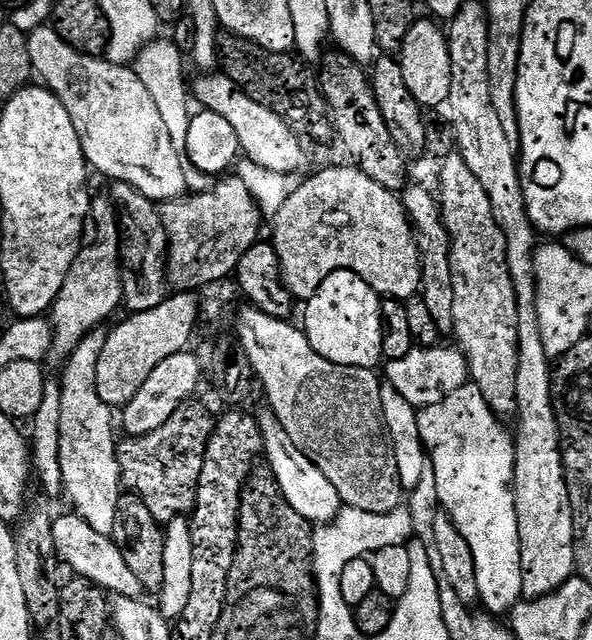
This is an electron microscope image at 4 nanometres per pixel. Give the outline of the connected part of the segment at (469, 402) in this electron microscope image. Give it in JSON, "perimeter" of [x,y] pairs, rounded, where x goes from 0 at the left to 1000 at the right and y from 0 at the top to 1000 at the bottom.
{"perimeter":[[[779,605],[750,620],[750,627],[711,638],[706,669],[723,727],[736,739],[745,797],[777,827],[777,839],[791,848],[797,877],[804,880],[813,947],[836,964],[855,964],[883,934],[878,820],[868,781],[870,694],[841,692],[840,670],[814,667],[807,656],[807,636],[806,605]]]}

